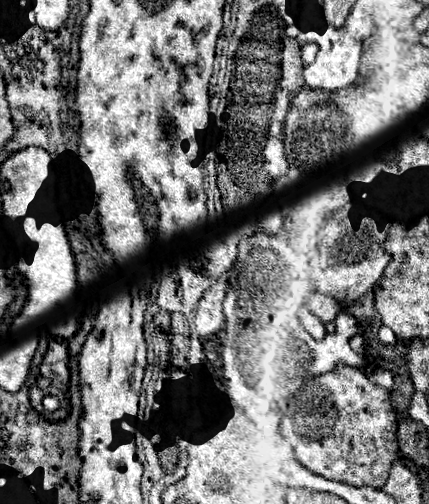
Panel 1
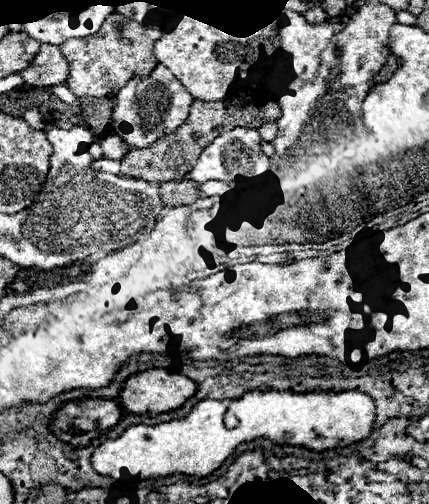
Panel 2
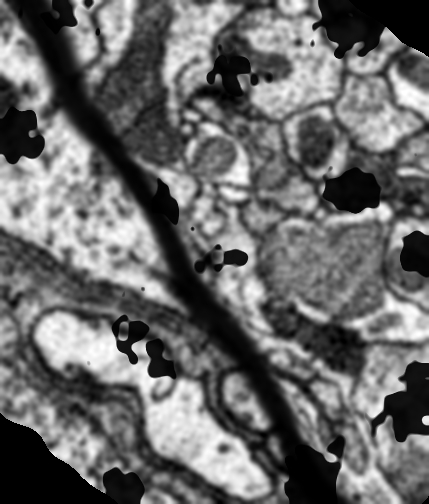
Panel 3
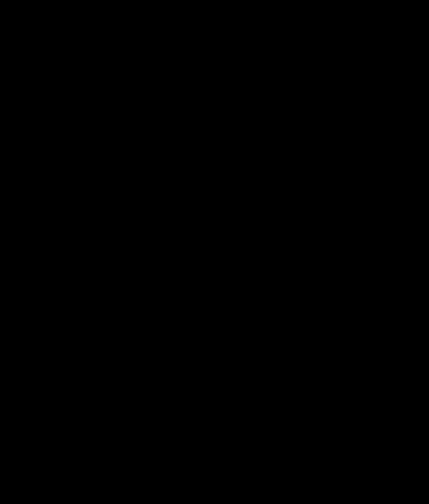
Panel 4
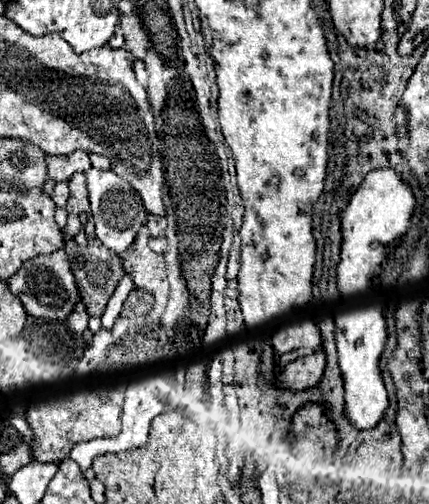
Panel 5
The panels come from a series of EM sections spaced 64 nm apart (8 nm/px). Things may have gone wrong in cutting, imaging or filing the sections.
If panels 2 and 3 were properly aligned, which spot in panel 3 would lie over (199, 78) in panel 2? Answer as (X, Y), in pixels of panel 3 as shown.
(284, 98)

